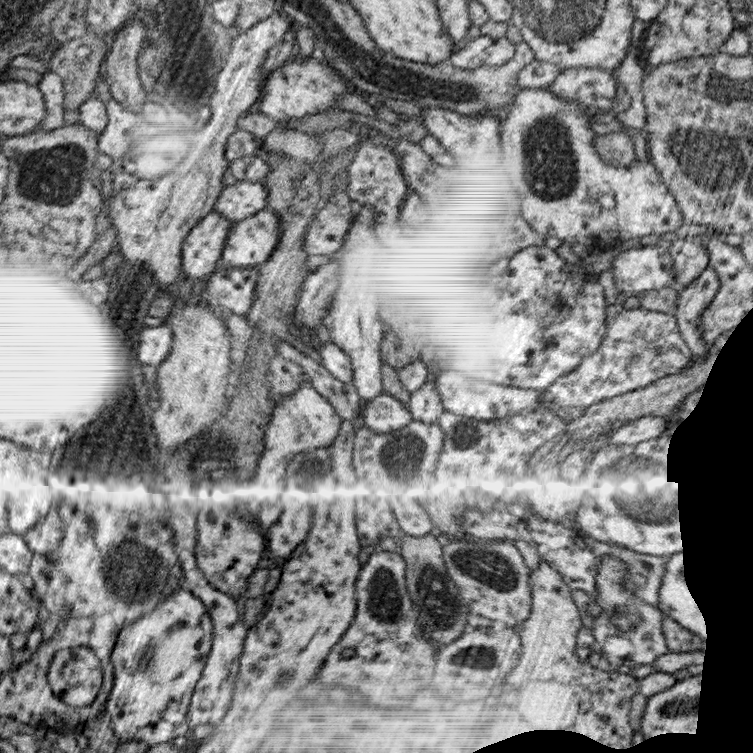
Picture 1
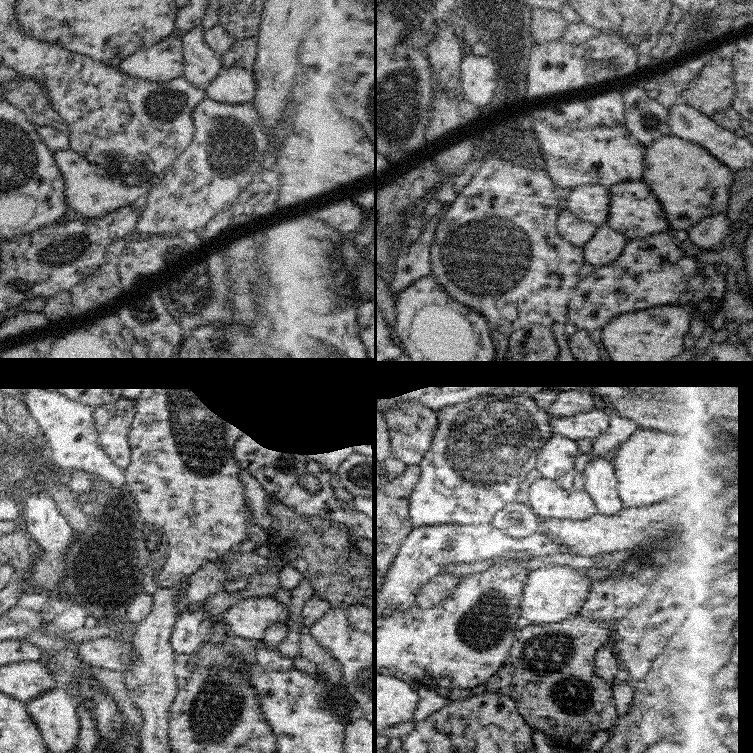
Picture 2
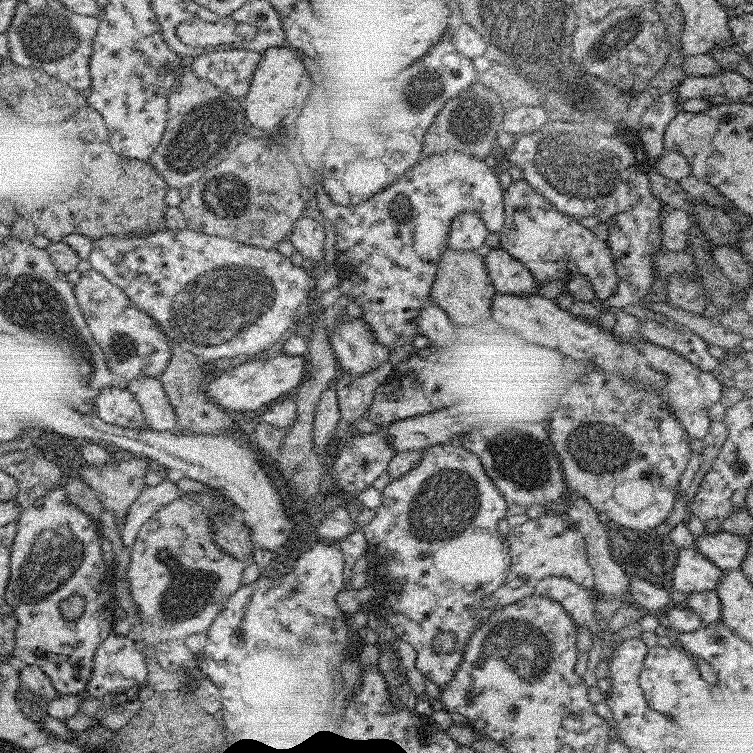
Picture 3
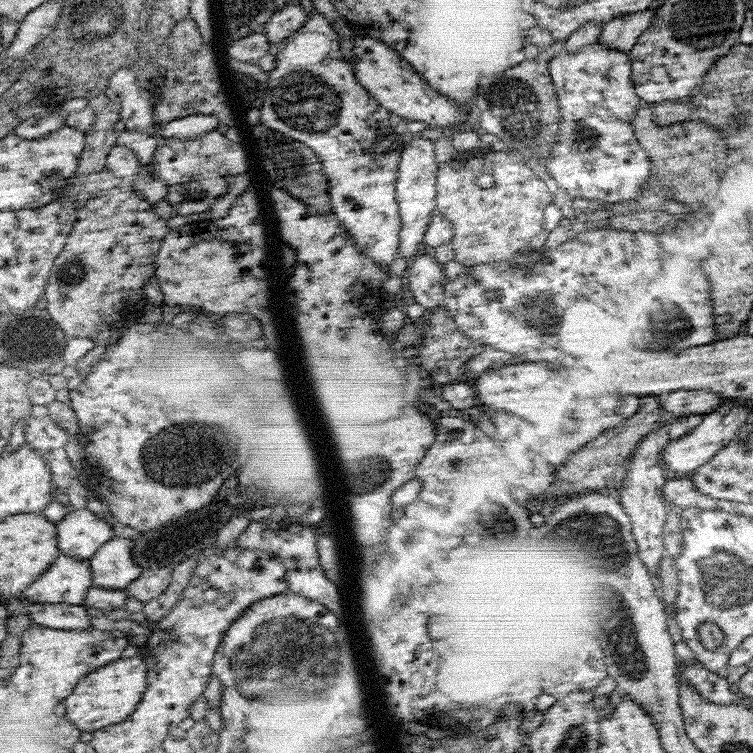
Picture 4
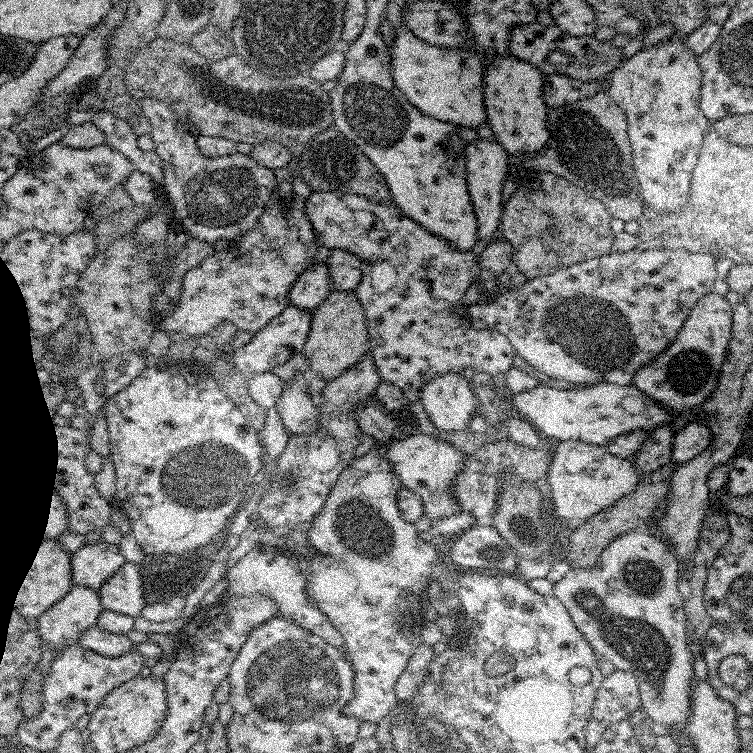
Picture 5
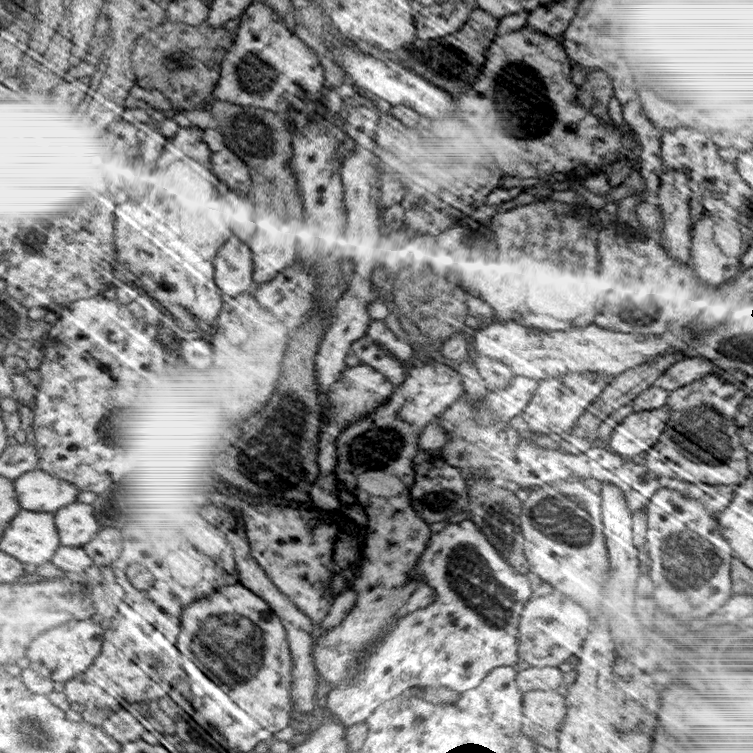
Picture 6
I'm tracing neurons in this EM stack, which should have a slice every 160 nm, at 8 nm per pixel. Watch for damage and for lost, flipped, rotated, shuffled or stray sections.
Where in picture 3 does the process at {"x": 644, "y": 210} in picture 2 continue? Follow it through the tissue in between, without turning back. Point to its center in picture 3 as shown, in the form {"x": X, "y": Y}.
{"x": 744, "y": 610}

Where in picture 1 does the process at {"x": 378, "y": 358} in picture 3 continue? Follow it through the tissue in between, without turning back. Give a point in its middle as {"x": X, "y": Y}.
{"x": 306, "y": 420}

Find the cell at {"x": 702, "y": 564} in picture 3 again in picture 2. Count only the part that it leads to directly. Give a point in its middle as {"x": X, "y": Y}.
{"x": 589, "y": 203}

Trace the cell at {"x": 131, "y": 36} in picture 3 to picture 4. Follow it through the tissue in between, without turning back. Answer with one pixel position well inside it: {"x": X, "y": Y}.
{"x": 598, "y": 157}

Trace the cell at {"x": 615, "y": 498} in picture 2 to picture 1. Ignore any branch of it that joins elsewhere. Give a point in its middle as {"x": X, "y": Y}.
{"x": 455, "y": 13}

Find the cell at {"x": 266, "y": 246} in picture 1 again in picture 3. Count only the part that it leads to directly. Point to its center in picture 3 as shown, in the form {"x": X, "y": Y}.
{"x": 466, "y": 232}

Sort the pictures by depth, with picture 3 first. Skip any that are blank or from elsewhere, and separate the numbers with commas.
3, 5, 4, 6, 1, 2

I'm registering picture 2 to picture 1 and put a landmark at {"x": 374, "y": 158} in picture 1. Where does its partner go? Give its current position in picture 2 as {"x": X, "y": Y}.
{"x": 658, "y": 615}

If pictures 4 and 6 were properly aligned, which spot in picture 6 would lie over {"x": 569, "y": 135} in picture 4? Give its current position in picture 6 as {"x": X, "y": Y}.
{"x": 515, "y": 99}

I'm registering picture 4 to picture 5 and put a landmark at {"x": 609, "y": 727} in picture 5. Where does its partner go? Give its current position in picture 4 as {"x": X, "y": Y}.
{"x": 568, "y": 689}

